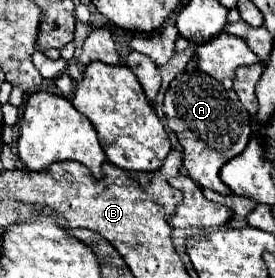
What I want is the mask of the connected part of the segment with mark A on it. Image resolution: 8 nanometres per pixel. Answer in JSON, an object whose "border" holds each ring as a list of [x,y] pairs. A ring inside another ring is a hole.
{"border":[[[201,69],[185,71],[177,75],[167,93],[163,113],[167,125],[177,135],[183,145],[183,165],[187,175],[201,187],[213,189],[217,193],[231,193],[231,189],[221,181],[221,167],[239,155],[251,137],[251,117],[247,109],[241,105],[233,89],[225,89],[219,81],[203,73]]]}

